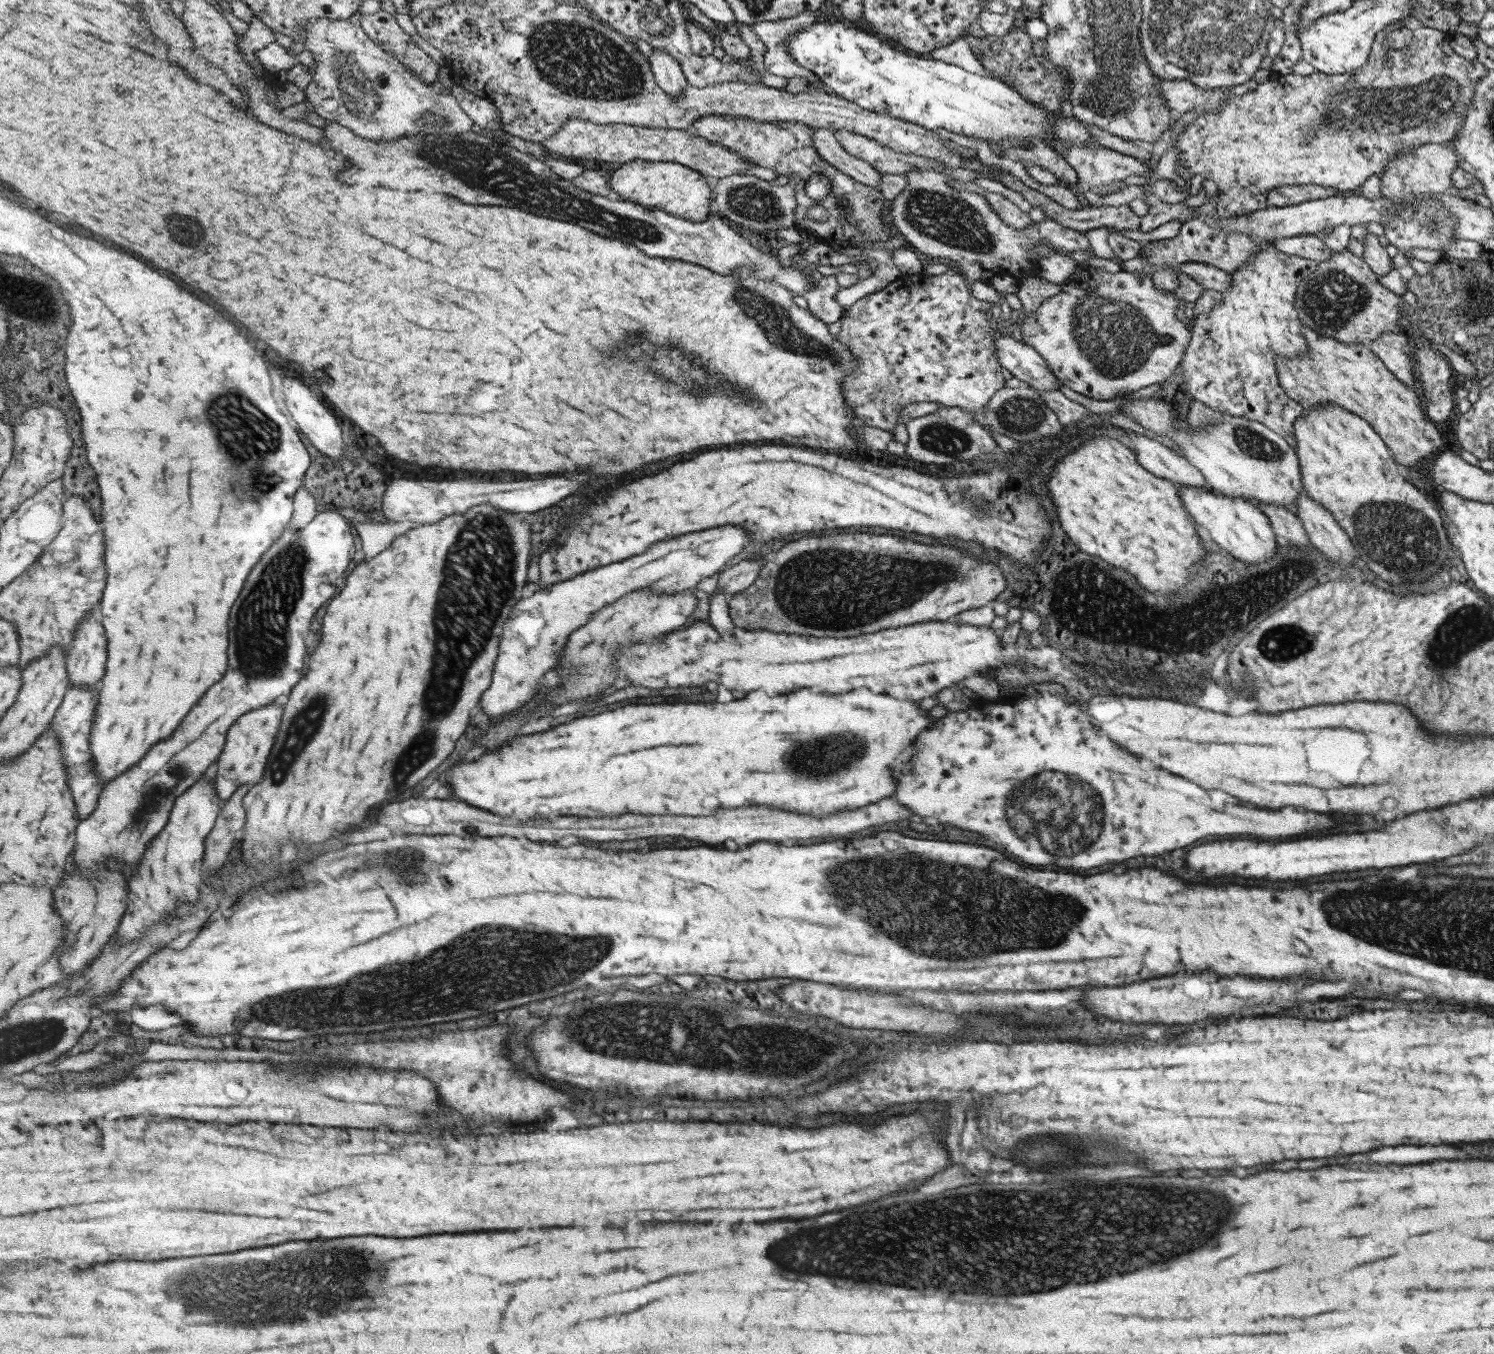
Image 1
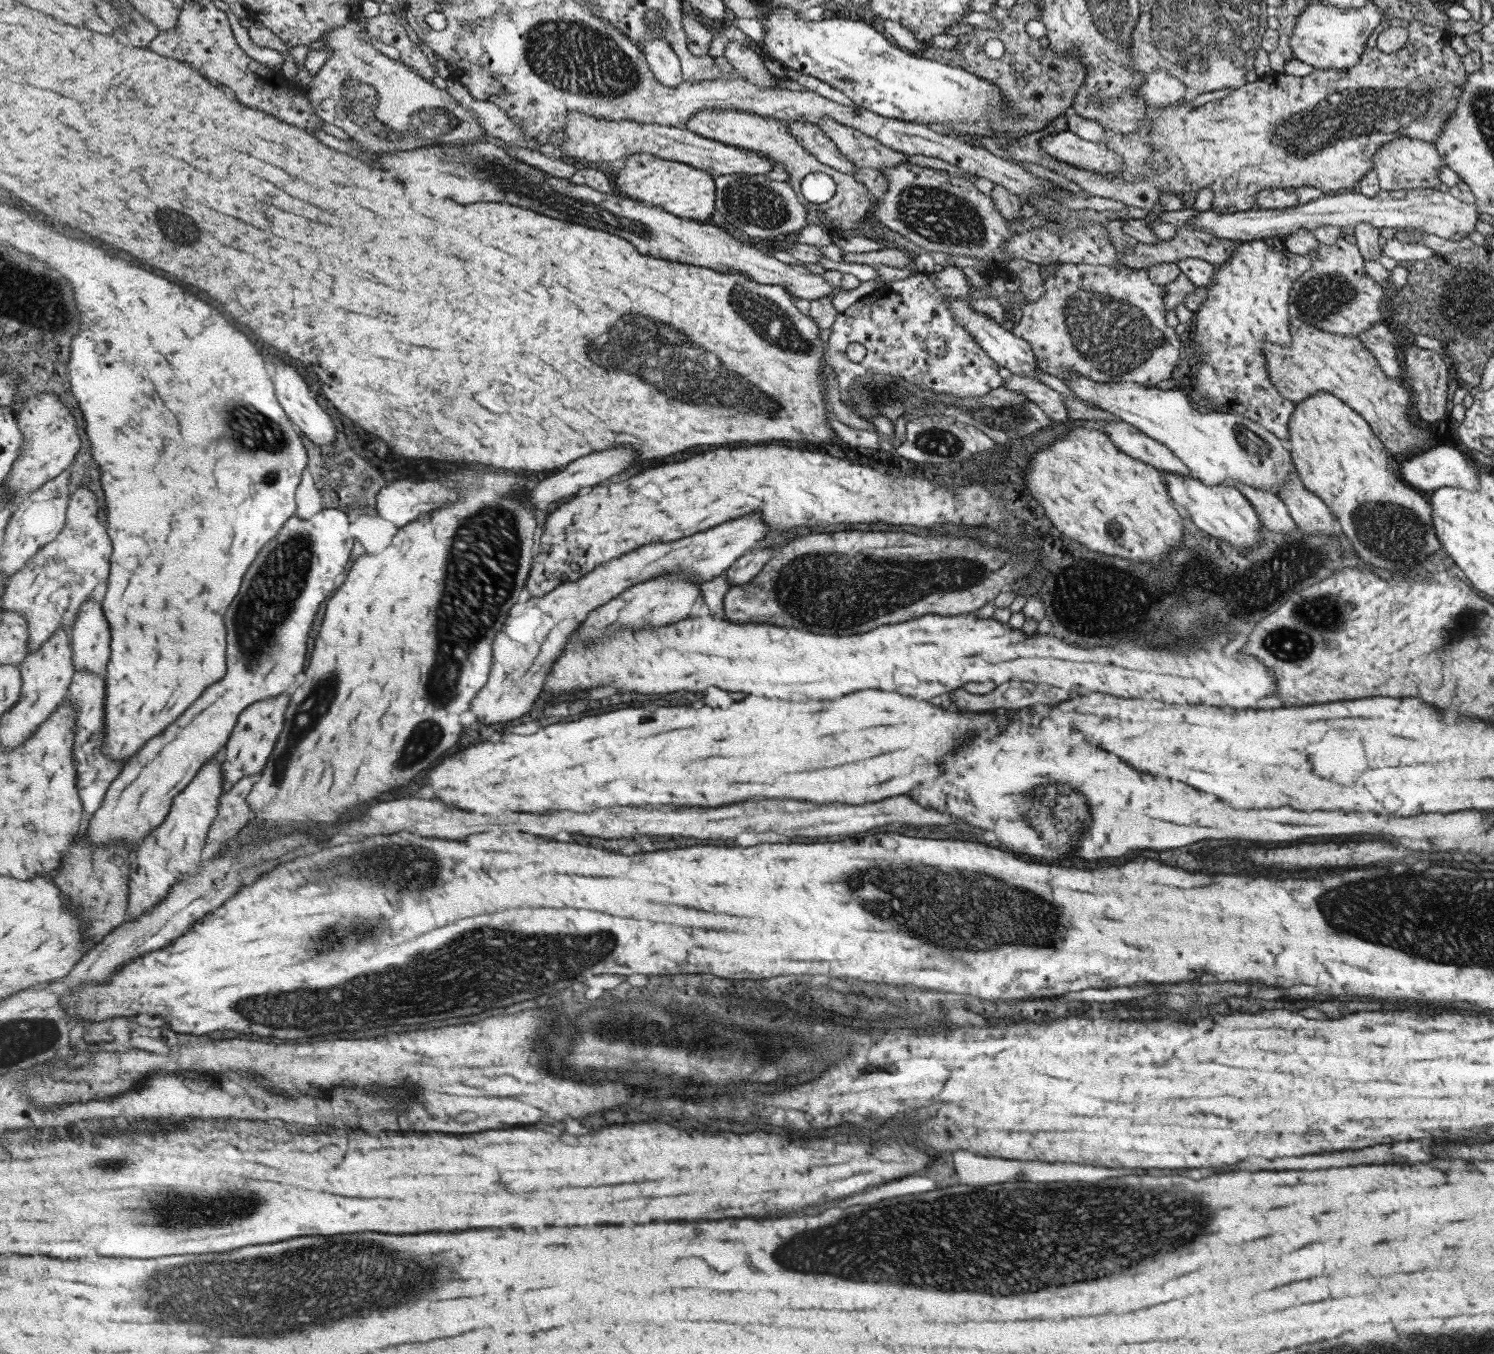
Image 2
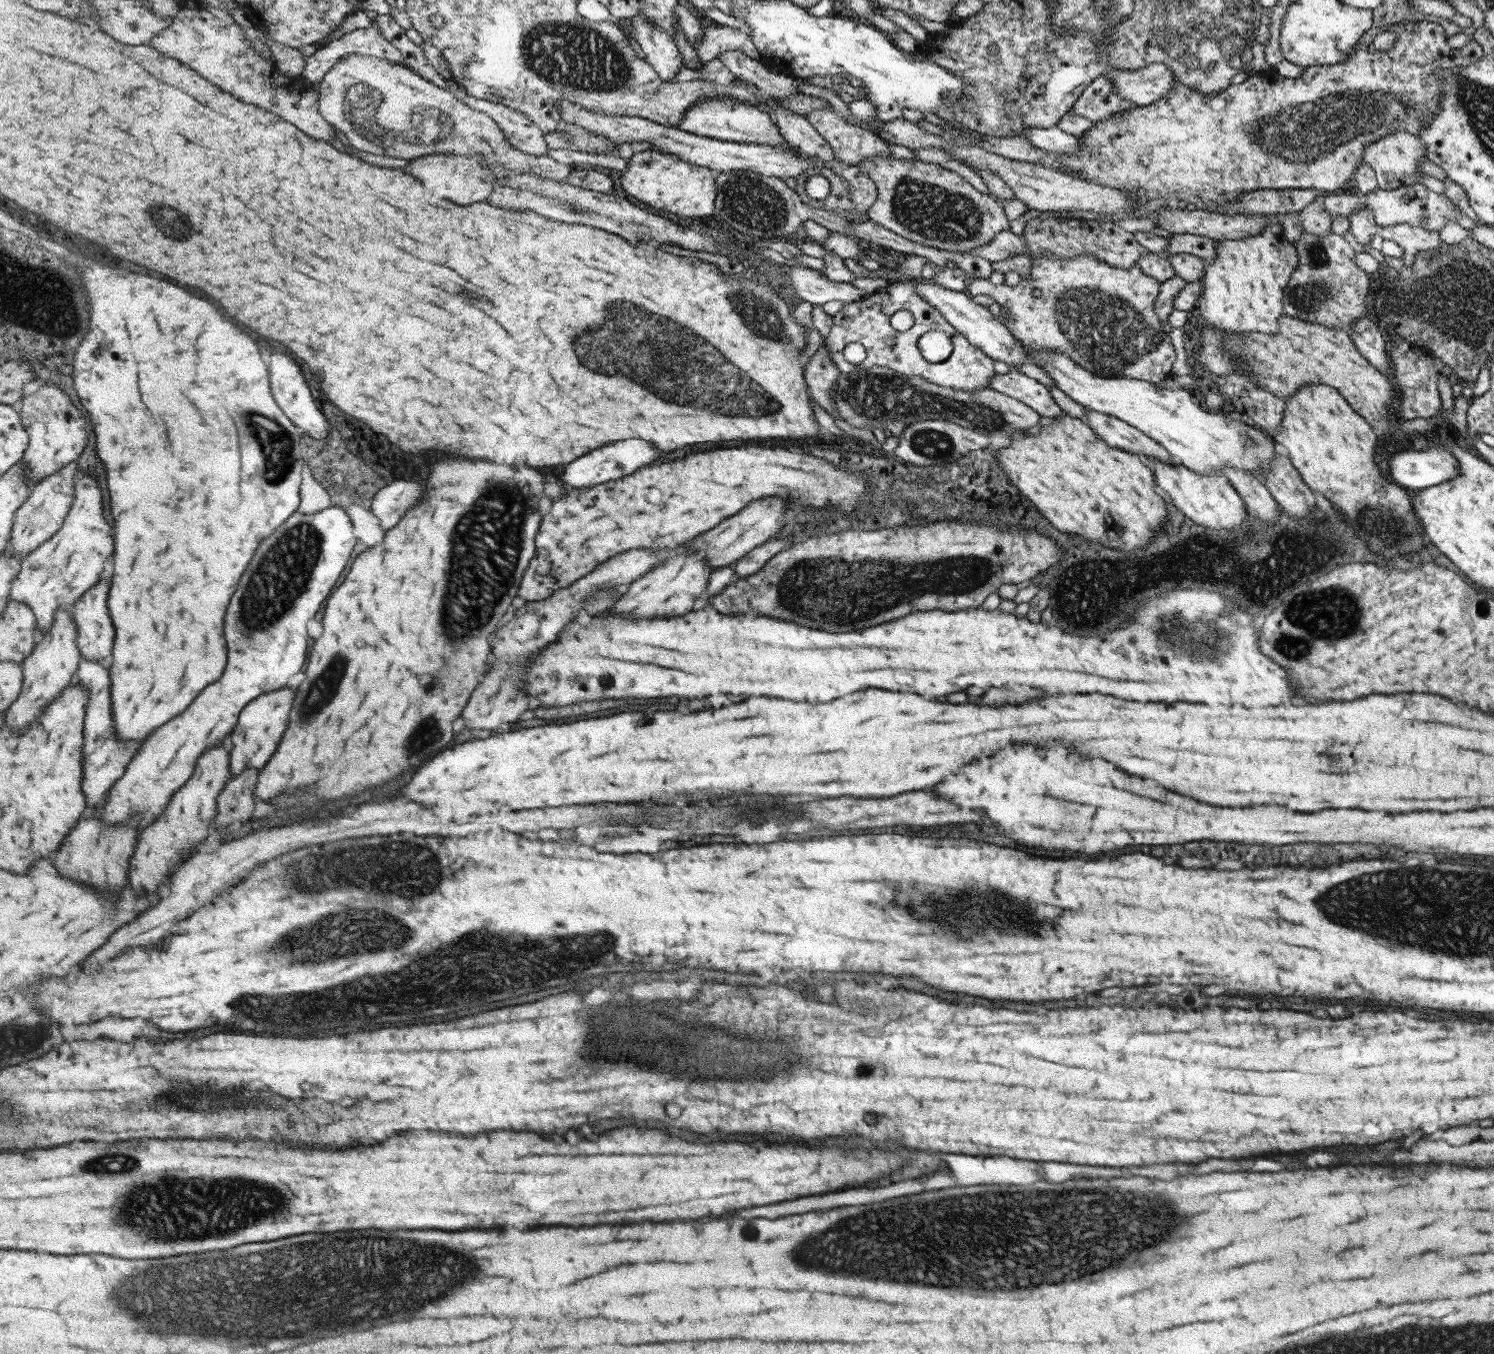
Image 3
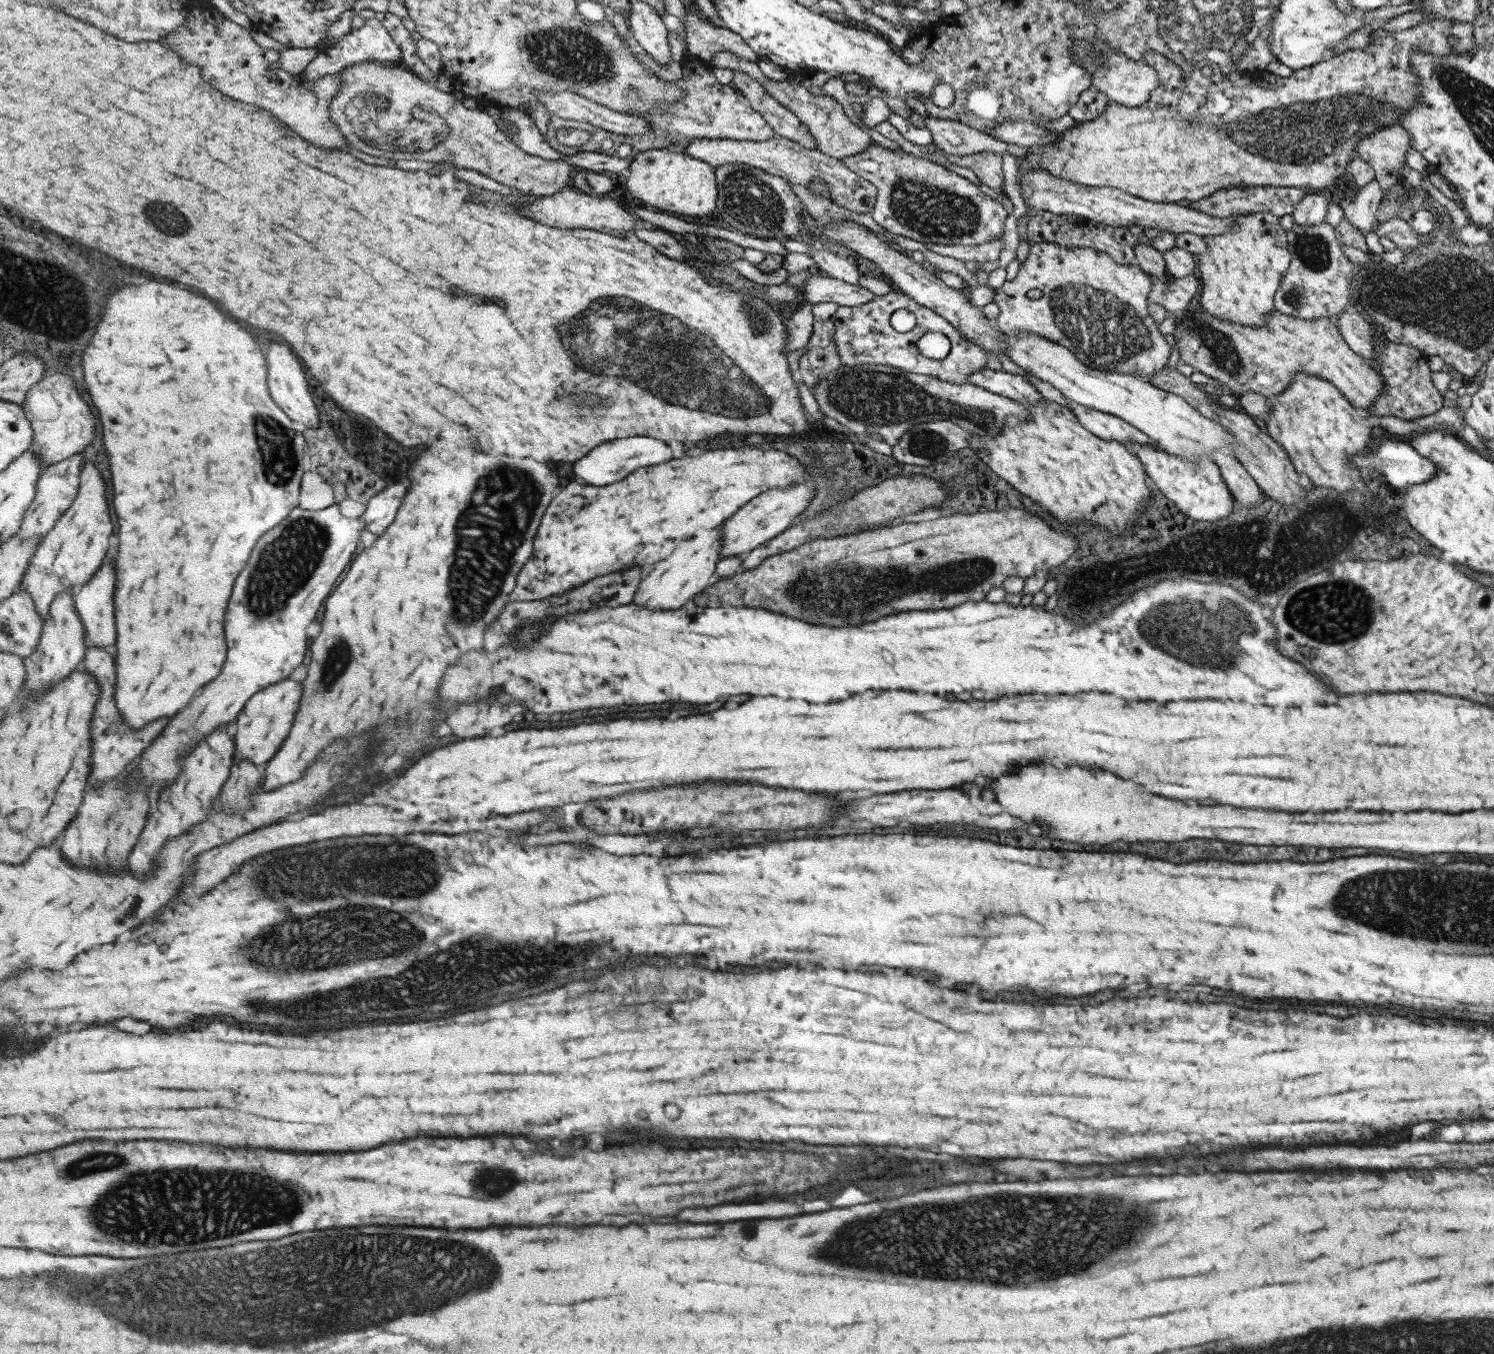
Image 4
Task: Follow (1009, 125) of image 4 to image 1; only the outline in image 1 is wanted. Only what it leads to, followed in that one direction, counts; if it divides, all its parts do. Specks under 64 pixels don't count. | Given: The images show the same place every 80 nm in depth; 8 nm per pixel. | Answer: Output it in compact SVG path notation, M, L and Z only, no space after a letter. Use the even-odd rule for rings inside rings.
M1063 147L1057 149L1056 153L1076 172L1078 187L1075 197L1079 202L1077 209L1088 206L1082 193L1089 190L1090 186L1120 181L1131 175L1142 175L1146 180L1153 171L1149 171L1137 158L1103 147Z

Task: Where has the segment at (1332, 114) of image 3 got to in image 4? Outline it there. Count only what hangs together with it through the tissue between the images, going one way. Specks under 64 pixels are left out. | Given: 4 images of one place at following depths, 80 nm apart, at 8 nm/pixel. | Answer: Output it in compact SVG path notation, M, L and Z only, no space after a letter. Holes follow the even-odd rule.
M1437 18L1432 21L1423 21L1419 24L1414 24L1411 28L1398 30L1397 32L1388 32L1388 30L1381 32L1381 30L1377 30L1375 34L1372 34L1370 42L1362 46L1362 48L1339 52L1338 54L1329 56L1329 59L1326 61L1294 70L1287 77L1272 76L1266 70L1260 70L1252 74L1244 73L1240 76L1222 76L1222 72L1219 72L1218 68L1213 65L1211 65L1211 75L1205 77L1199 71L1199 67L1204 63L1197 64L1197 68L1193 69L1193 72L1189 72L1189 76L1184 76L1184 72L1181 72L1181 69L1171 59L1167 59L1166 56L1158 52L1147 51L1142 56L1142 62L1153 70L1156 70L1158 80L1156 89L1153 89L1149 93L1147 102L1136 107L1126 107L1120 103L1109 101L1105 105L1103 112L1093 120L1082 121L1081 124L1067 129L1067 132L1059 133L1059 138L1057 138L1055 144L1031 148L1030 153L1027 153L1021 160L1017 160L1018 170L1030 170L1030 168L1032 170L1044 170L1051 176L1063 178L1069 182L1082 184L1086 187L1099 188L1112 186L1143 200L1160 203L1192 203L1193 201L1205 198L1207 195L1211 195L1217 189L1231 187L1274 186L1313 191L1317 188L1337 184L1337 178L1345 174L1345 166L1351 160L1349 152L1354 150L1356 145L1361 142L1361 138L1371 136L1373 132L1377 132L1377 129L1381 127L1400 124L1398 118L1408 113L1408 110L1416 101L1419 92L1418 78L1412 74L1412 68L1410 68L1410 56L1415 49L1442 57L1469 51L1472 49L1472 46L1472 28L1469 23ZM1449 36L1457 38L1453 47L1447 43Z

